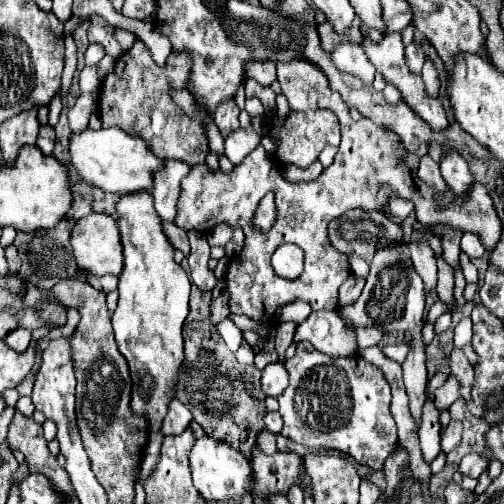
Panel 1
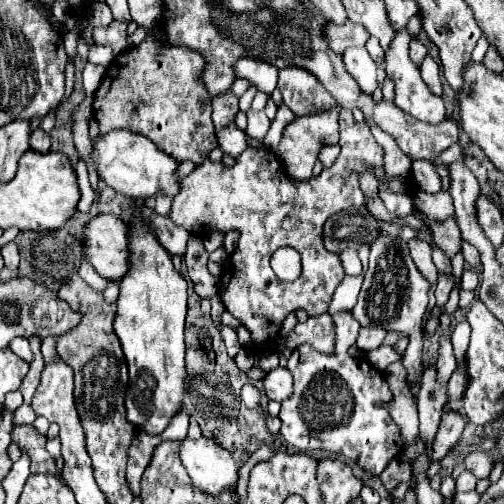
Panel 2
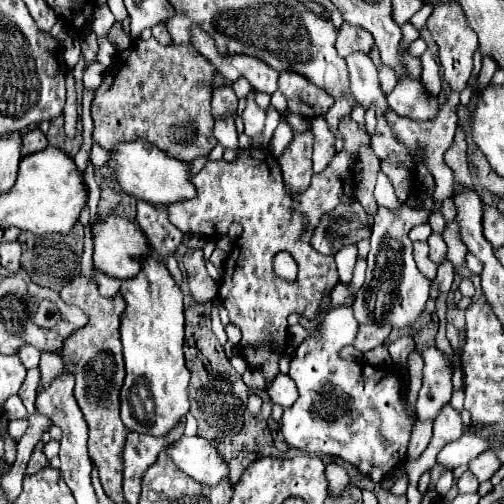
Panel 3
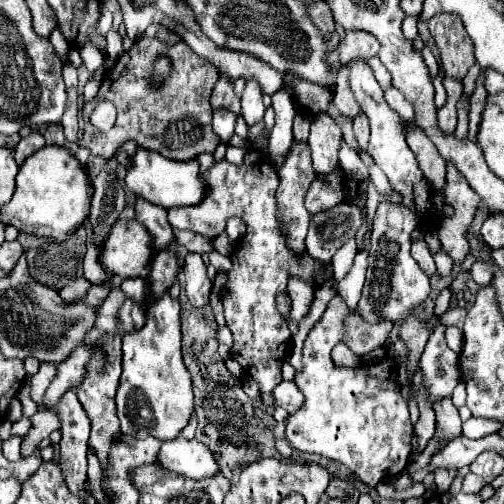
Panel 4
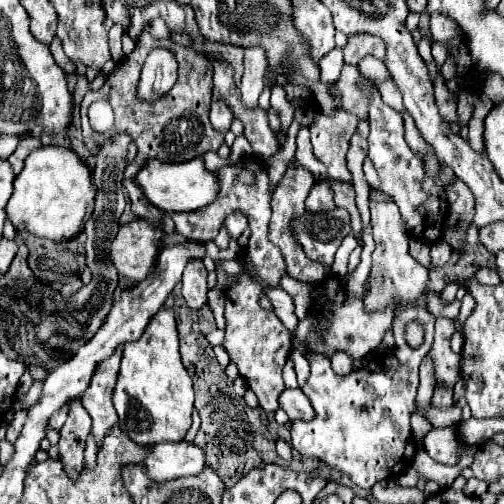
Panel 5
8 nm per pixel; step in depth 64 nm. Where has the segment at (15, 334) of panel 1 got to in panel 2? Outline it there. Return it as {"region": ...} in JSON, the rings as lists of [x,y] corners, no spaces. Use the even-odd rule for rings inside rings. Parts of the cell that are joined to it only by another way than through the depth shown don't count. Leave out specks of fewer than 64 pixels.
{"region":[[[16,336],[16,338],[12,338],[10,348],[12,348],[20,358],[32,362],[32,352],[30,352],[30,344],[28,344],[28,338],[26,338],[26,336]]]}

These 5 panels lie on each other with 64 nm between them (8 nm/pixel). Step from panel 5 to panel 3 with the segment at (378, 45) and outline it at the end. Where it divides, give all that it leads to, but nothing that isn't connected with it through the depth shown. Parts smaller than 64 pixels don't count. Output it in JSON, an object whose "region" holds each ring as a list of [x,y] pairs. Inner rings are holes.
{"region":[[[344,22],[336,30],[336,50],[342,58],[346,58],[348,54],[352,54],[356,50],[368,52],[372,48],[372,44],[374,44],[372,34],[360,26],[352,26],[352,24]]]}

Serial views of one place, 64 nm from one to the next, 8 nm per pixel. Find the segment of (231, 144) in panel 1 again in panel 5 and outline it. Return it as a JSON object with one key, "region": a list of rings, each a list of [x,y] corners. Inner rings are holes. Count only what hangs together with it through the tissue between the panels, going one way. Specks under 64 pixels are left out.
{"region":[[[212,102],[212,108],[210,108],[210,122],[212,126],[220,132],[220,134],[226,134],[232,126],[232,120],[234,120],[234,114],[228,106],[224,104],[216,104]]]}

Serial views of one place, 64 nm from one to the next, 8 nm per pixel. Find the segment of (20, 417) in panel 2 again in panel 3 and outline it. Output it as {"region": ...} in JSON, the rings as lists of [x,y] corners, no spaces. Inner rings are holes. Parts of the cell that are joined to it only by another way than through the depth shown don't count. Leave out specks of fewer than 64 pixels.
{"region":[[[20,418],[20,420],[10,420],[10,426],[8,426],[8,434],[11,438],[18,442],[22,438],[22,434],[26,432],[28,428],[28,418]]]}

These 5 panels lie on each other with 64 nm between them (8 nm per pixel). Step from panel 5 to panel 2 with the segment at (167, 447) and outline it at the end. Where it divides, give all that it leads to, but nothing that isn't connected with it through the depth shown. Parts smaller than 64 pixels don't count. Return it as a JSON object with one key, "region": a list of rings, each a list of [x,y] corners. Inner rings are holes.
{"region":[[[186,438],[180,446],[180,460],[184,460],[184,466],[192,478],[192,482],[206,494],[212,496],[220,496],[224,490],[234,490],[240,478],[240,466],[236,464],[234,456],[230,450],[226,450],[224,446],[220,446],[216,440],[212,438],[198,438],[198,440],[190,440]]]}

